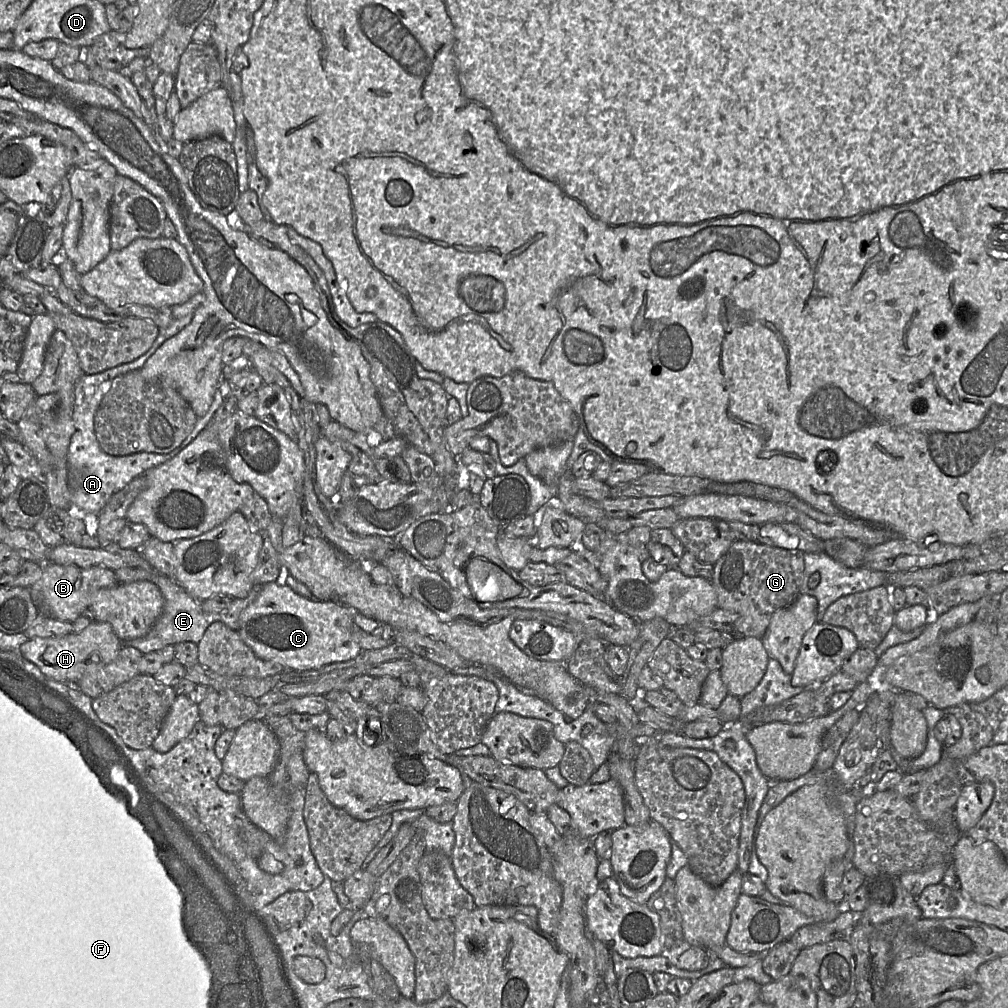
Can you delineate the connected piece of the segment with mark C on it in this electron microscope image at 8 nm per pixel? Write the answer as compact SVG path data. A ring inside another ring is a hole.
M285 584L262 585L256 599L240 614L238 633L255 655L297 671L316 670L354 659L362 648L353 636L353 608L333 601L304 597Z

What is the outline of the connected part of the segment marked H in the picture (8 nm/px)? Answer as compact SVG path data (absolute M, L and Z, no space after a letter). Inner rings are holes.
M93 621L79 632L55 638L30 638L22 644L21 653L54 680L77 683L89 669L95 669L95 667L112 662L122 649L122 643L110 624Z

